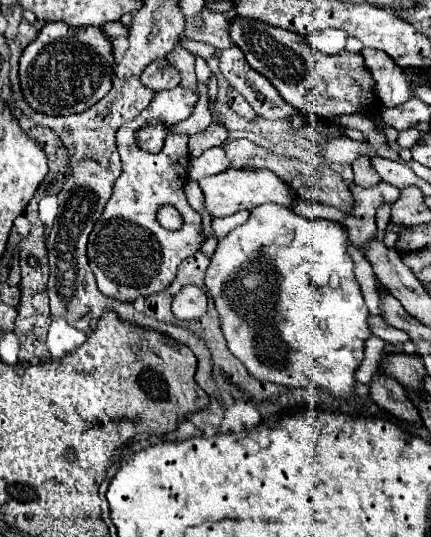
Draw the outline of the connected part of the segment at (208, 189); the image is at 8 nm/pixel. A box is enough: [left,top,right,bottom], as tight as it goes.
[199,168,297,218]

